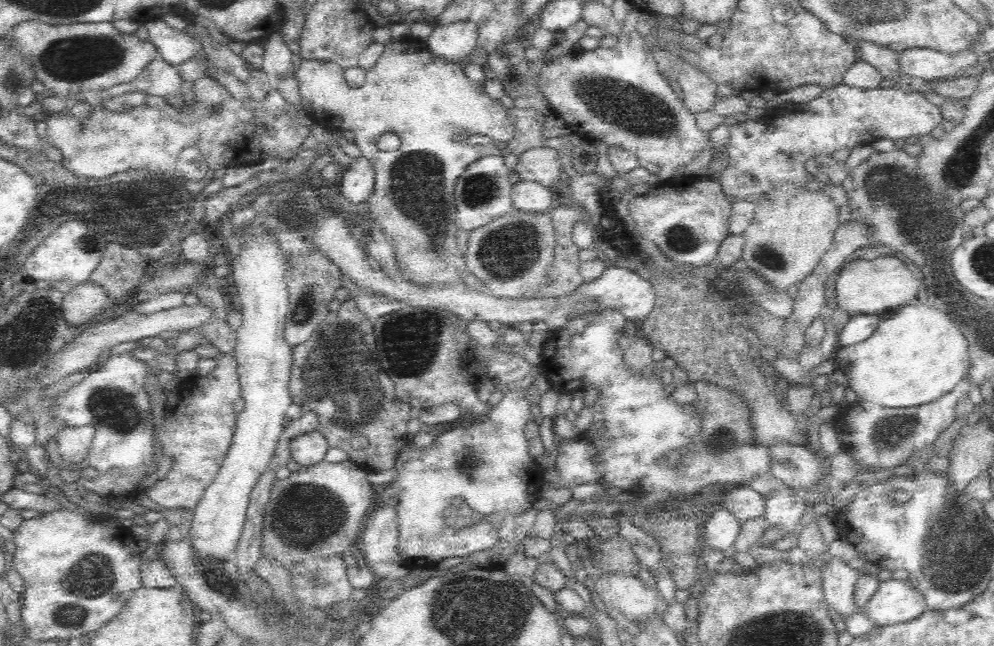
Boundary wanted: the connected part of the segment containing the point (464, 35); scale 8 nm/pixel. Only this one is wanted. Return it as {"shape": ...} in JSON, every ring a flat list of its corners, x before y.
{"shape":[[458,21,434,24,426,44,432,55,464,62,464,58,470,56,477,46,478,38,478,25,475,22]]}

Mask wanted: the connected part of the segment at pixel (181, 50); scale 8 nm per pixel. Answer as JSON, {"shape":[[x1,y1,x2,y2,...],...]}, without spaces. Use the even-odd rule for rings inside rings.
{"shape":[[162,16,147,20,144,24,148,30,149,41,158,51,158,57,168,64,181,65,197,54,204,58,200,41,190,37,186,31,177,31,170,27]]}

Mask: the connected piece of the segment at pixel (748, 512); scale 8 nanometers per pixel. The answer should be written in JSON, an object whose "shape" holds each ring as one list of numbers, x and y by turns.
{"shape":[[749,484,726,488,726,496,722,504,740,522,744,524,750,518,763,516,765,511,765,497]]}

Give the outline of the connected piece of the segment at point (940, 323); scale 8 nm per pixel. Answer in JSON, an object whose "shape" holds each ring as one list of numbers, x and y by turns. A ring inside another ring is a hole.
{"shape":[[912,304,912,306,902,306,892,318,882,320,878,330,866,340,852,346,839,346,834,355,839,362,837,366,848,377,848,387,860,401,874,402,886,408,902,409,938,400,965,379,970,368,967,346,966,337,962,336,958,326,944,312,932,306]]}

